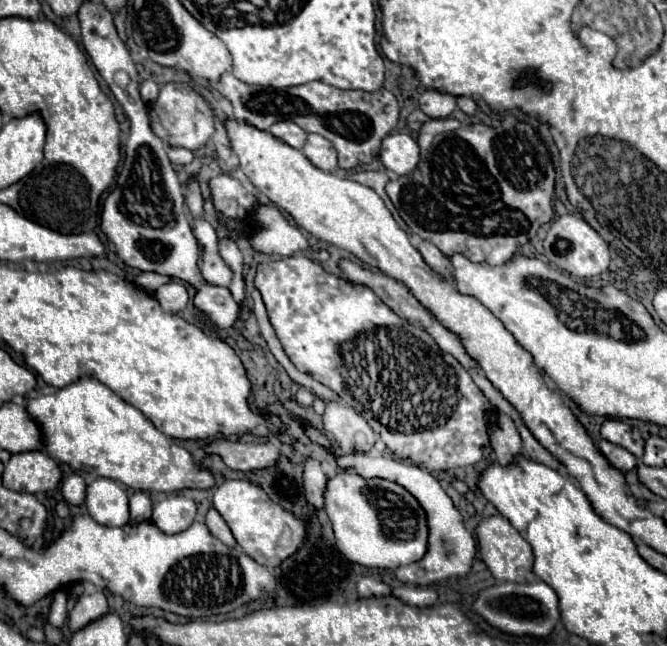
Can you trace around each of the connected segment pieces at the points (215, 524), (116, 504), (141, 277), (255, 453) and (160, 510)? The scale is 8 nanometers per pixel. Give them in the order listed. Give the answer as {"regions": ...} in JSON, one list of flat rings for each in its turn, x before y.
{"regions":[[[209,509,207,519,205,519,205,525,207,525,209,531,211,531,219,541,223,541,225,545,229,545,229,547,235,547,235,545,237,545,233,533,231,533,231,529,229,529,229,525,223,521,223,517,221,517,215,509]],[[95,479,87,487,85,507,89,515,107,527,121,527,129,523,127,493,113,479]],[[139,273,137,279,135,279,135,285,139,285,141,289,147,289,149,293,153,293,159,285,171,281,169,277,165,275,159,275,159,273]],[[213,441,209,447,205,447,207,453,217,453,223,457,227,467,237,471,257,471,275,467,281,459,281,445,273,441,265,443,241,443,241,441]],[[171,495,153,507,153,523,163,529,163,533,181,533,195,521,197,507,191,499,181,495]]]}

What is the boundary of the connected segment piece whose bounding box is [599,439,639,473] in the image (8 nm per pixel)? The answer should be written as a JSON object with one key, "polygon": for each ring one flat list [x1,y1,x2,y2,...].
{"polygon":[[605,439,599,441,599,449,601,449,601,453,609,459,609,463,611,463,613,467,617,467,619,471,623,471,623,473,635,469,637,463,639,463,639,459,637,459,633,453,629,453,627,449,623,449,623,447,615,445,615,443,609,443,609,441,605,441]]}

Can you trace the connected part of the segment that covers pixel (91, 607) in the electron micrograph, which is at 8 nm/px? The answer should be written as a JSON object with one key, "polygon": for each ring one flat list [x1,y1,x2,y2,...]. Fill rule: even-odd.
{"polygon":[[103,591,97,593,81,593,77,597,77,603,69,615,69,629,81,629,83,625,87,625,87,621,95,621,95,617,99,617,99,613,107,613,107,597]]}

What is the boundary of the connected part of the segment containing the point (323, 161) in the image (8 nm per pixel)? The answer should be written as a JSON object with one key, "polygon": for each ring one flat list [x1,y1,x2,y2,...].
{"polygon":[[311,133,307,137,307,143,303,147,303,155,319,169,323,171,333,171,337,167,337,151,333,149,333,145,321,137]]}

